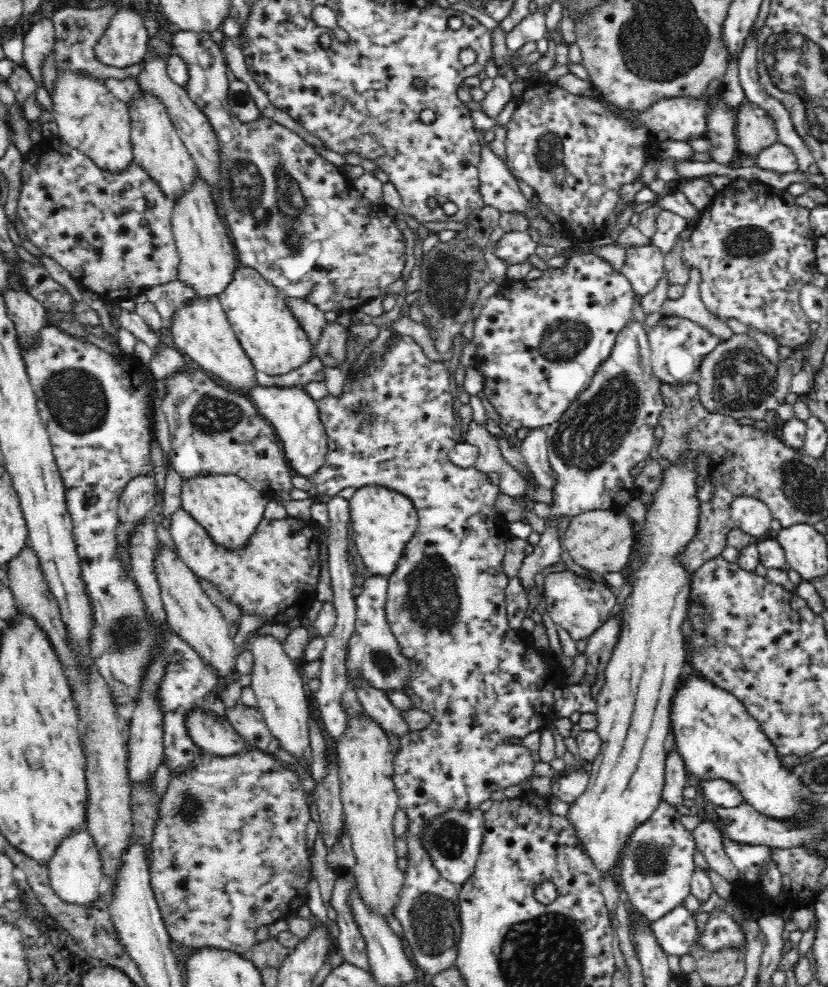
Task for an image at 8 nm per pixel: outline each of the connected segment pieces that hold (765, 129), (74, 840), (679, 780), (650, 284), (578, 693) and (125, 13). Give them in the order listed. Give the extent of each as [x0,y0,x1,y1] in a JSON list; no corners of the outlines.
[[735,102,779,156],[49,824,102,902],[663,748,690,804],[621,245,665,294],[554,680,597,718],[92,8,149,70]]

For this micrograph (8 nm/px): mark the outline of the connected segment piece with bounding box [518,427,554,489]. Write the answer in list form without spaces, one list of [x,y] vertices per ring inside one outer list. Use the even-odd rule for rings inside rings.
[[[542,427],[528,430],[520,442],[520,454],[534,474],[535,480],[545,489],[551,489],[554,475],[549,465],[548,437]]]

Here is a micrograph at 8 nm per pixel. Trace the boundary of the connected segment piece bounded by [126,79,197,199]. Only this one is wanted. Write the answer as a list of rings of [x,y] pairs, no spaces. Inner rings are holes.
[[[138,79],[136,82],[137,92],[126,103],[130,119],[133,159],[155,178],[170,199],[176,199],[176,194],[184,188],[184,184],[188,184],[188,180],[192,180],[192,176],[197,172],[196,165],[174,127],[164,99],[158,93],[142,88]]]

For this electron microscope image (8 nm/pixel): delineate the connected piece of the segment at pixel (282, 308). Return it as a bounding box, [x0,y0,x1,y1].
[217,269,315,376]

